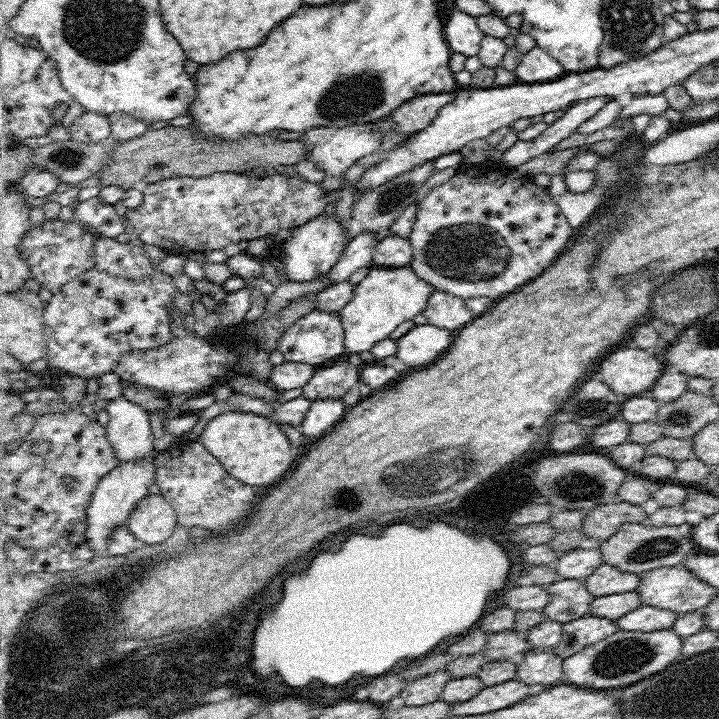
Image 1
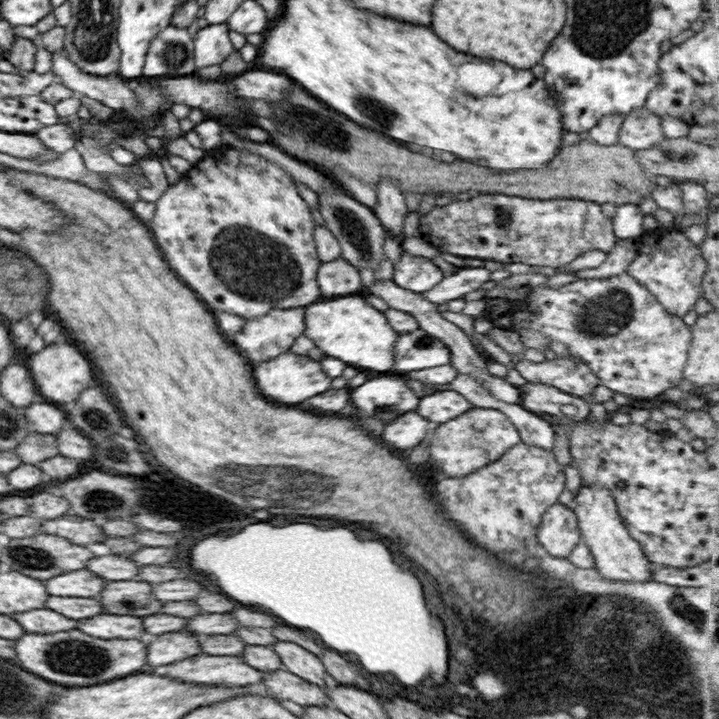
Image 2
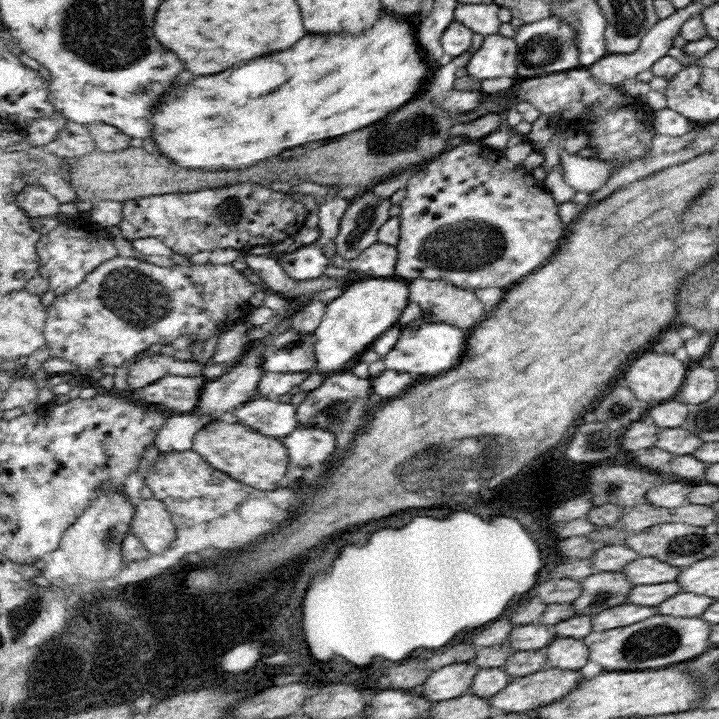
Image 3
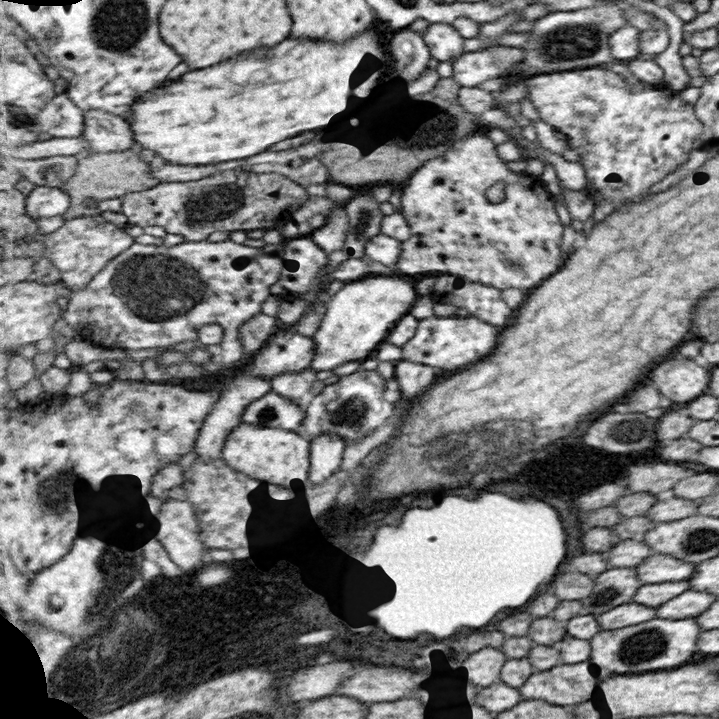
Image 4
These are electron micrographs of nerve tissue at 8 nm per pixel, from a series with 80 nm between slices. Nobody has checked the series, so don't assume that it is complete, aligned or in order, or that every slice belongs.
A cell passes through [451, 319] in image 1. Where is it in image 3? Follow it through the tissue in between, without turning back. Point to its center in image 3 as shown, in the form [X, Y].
[446, 302]

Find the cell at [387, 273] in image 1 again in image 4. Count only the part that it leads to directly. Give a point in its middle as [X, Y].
[361, 318]

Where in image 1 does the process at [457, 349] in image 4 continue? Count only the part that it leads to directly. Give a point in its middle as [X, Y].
[425, 344]

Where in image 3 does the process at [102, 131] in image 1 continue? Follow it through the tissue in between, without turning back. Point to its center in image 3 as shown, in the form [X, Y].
[76, 142]

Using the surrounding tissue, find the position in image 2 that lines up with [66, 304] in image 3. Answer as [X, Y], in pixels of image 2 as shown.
[668, 329]

